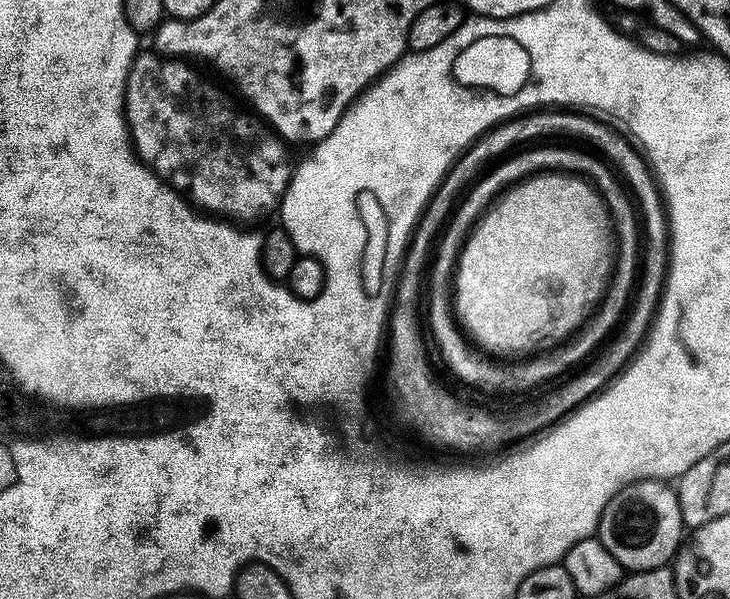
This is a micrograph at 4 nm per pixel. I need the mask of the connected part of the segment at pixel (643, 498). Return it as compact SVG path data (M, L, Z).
M639 480L610 498L600 516L598 538L626 570L651 572L675 557L685 532L675 491L662 480Z

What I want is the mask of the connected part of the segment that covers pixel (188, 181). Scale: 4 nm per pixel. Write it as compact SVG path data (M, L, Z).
M141 51L132 61L132 69L128 71L128 84L124 87L124 118L128 121L128 134L130 143L136 150L136 155L170 187L175 188L185 200L191 202L201 213L211 214L216 218L223 218L228 222L240 222L236 220L260 220L277 211L280 201L284 198L284 192L288 183L292 181L294 160L288 157L289 145L259 115L251 111L243 112L222 89L216 84L211 84L200 72L195 72L189 62L184 58L169 58L155 51Z

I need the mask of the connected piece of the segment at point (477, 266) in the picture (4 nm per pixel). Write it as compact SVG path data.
M548 170L543 174L529 176L527 180L521 180L520 183L511 185L476 221L470 235L462 245L462 251L458 256L458 267L454 272L454 288L456 284L454 312L462 325L463 331L477 345L480 343L486 351L532 354L537 350L547 350L567 340L569 336L573 335L583 325L590 315L590 309L593 309L600 302L610 283L613 271L614 228L610 223L610 213L605 205L603 196L596 191L595 187L587 179L581 178L579 175L565 174L560 170Z

